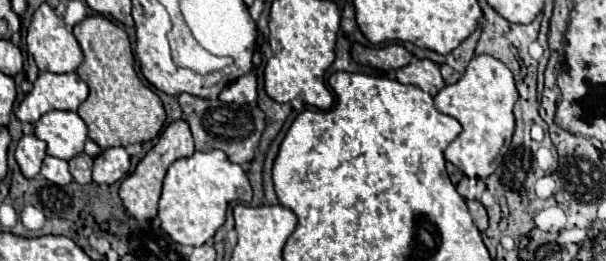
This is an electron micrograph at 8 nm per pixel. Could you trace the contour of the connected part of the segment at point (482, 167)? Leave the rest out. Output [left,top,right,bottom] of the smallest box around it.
[435,56,519,200]

